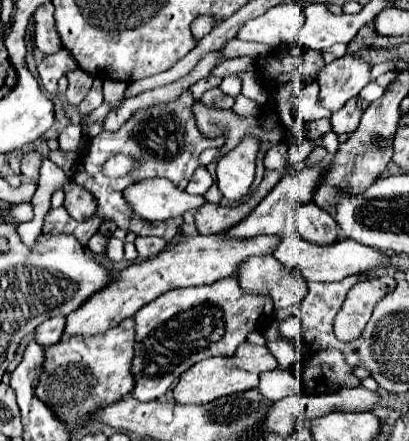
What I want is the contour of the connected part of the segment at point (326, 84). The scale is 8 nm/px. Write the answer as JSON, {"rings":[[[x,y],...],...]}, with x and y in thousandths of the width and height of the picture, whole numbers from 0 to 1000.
{"rings":[[[844,122],[795,150],[800,154],[785,154],[775,163],[770,181],[785,200],[780,227],[795,236],[795,245],[809,245],[809,254],[839,245],[853,222],[873,218],[883,200],[907,186],[907,150],[883,127]]]}

